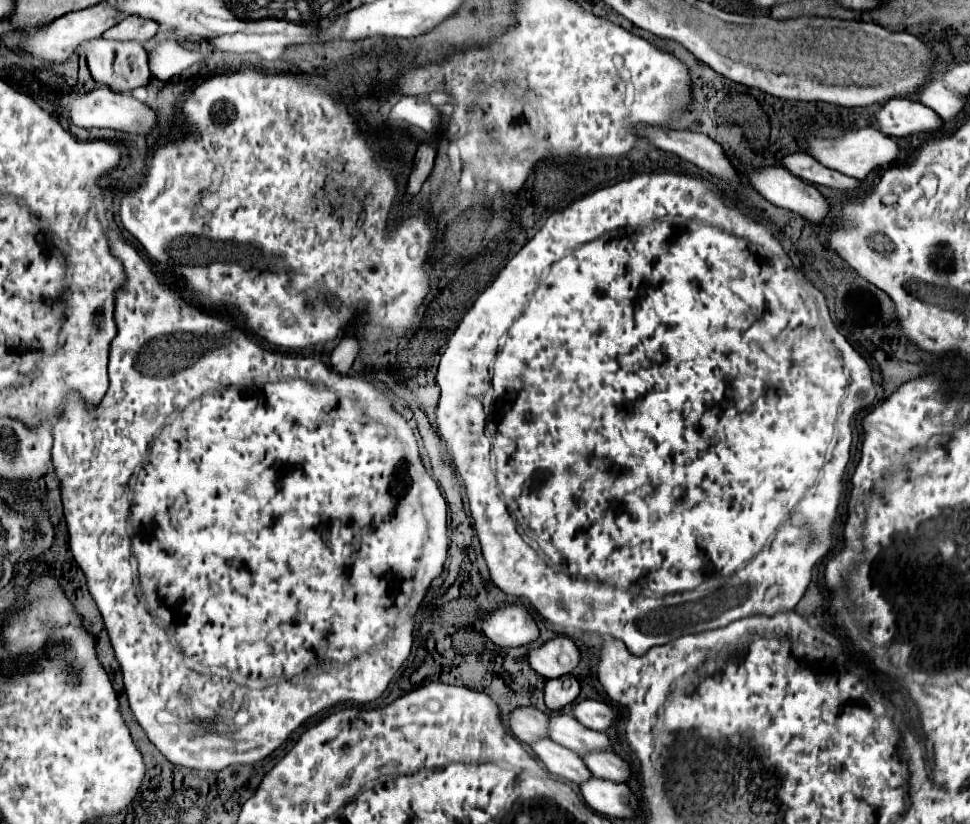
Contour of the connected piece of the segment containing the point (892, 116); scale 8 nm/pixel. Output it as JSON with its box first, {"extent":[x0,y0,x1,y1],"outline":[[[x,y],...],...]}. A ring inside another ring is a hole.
{"extent":[876,99,942,137],"outline":[[[890,99],[876,115],[878,129],[890,137],[932,133],[942,127],[942,119],[926,105],[912,99]]]}

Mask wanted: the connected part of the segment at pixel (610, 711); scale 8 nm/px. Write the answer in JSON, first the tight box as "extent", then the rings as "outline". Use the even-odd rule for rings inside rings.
{"extent":[574,701,618,731],"outline":[[[580,701],[574,705],[574,717],[588,729],[594,731],[608,731],[612,723],[618,719],[618,709],[610,707],[602,701]]]}

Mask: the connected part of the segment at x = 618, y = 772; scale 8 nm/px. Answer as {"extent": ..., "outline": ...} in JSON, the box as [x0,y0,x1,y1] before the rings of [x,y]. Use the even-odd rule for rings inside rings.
{"extent":[584,753,630,783],"outline":[[[588,753],[584,757],[584,763],[598,779],[608,779],[616,783],[630,781],[630,765],[622,761],[616,753]]]}

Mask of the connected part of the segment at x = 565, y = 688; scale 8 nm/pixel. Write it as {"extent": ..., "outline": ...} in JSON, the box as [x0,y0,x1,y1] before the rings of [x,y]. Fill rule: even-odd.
{"extent":[544,675,580,711],"outline":[[[564,675],[556,679],[548,679],[544,687],[544,697],[546,697],[546,707],[550,711],[560,711],[566,705],[574,703],[580,693],[580,683],[576,681],[574,675]]]}

